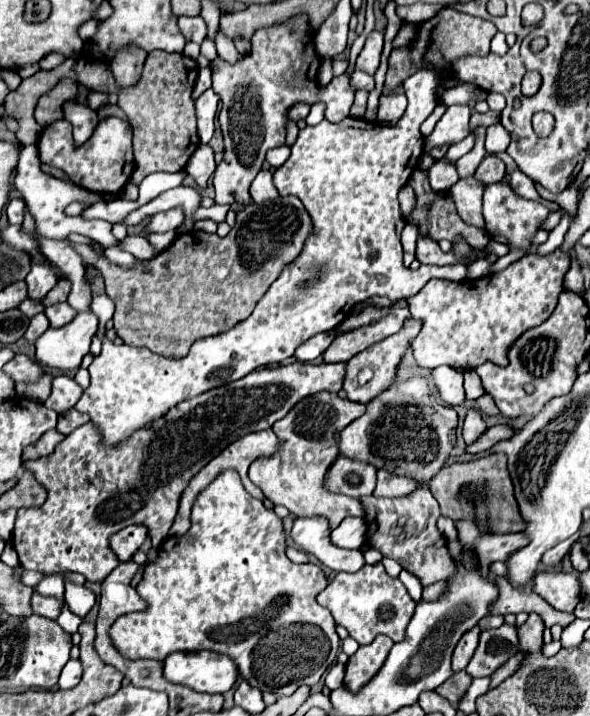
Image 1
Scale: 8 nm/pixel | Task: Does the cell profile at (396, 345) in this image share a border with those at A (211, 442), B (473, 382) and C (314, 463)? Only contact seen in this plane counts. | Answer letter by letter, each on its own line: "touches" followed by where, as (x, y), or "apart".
A: touches (345, 376)
B: apart
C: touches (355, 402)

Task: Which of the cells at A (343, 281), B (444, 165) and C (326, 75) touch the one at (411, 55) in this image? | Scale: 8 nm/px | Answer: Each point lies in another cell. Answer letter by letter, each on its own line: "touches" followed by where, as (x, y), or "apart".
A: touches (421, 68)
B: apart
C: apart

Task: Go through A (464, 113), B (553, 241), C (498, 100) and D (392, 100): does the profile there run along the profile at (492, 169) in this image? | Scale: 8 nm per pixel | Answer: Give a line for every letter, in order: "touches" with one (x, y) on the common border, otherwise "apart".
A: apart
B: apart
C: apart
D: apart

